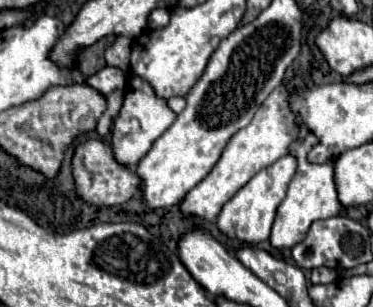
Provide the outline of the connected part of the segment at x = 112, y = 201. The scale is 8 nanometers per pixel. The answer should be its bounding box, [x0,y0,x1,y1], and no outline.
[73,139,141,205]

